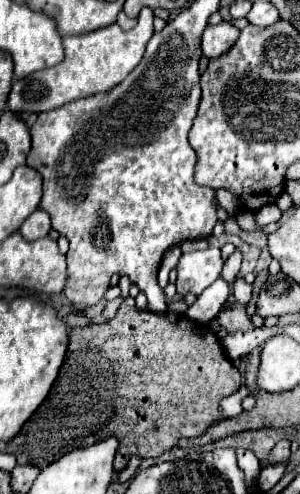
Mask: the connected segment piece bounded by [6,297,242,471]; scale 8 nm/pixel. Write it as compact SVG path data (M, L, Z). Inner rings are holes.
M128 297L124 299L124 303L120 305L118 313L114 319L110 319L108 323L102 323L102 325L86 325L86 327L78 327L70 333L70 345L68 345L68 353L66 353L66 359L64 359L64 365L60 369L60 375L56 379L56 383L52 385L46 401L36 409L36 413L24 423L24 427L20 429L20 433L10 439L6 443L6 451L16 455L18 463L26 463L26 465L36 465L40 469L48 467L50 463L54 463L56 459L60 459L62 455L66 455L68 451L72 449L80 449L80 447L88 447L88 445L94 445L96 441L100 439L106 439L106 437L118 437L120 439L120 449L116 453L116 461L114 461L114 469L116 471L122 471L130 457L132 455L138 455L142 459L146 457L160 457L164 451L172 449L178 439L182 437L198 437L202 435L210 425L218 423L222 419L222 413L220 413L220 401L228 395L232 395L238 387L240 387L240 381L242 381L242 375L240 371L232 365L232 361L224 355L220 343L218 343L218 337L212 329L204 327L204 325L198 325L194 321L190 321L186 315L182 313L172 313L172 311L166 311L166 313L152 313L152 311L140 311L136 305L134 305L134 299Z

